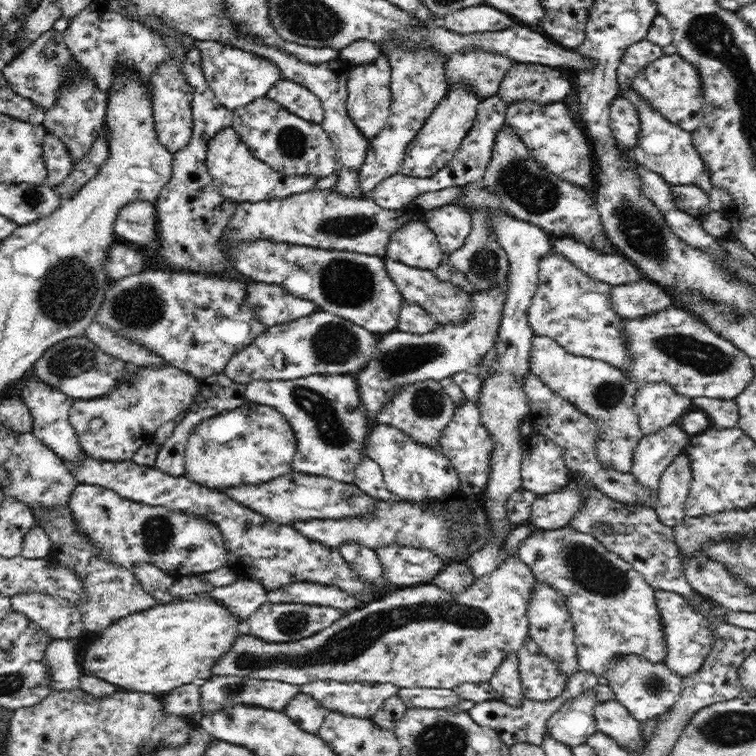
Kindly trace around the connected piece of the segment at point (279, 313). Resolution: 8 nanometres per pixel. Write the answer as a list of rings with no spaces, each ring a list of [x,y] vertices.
[[[250,282],[248,303],[254,305],[256,317],[266,325],[303,319],[320,310],[319,304],[306,297],[297,297],[276,283]]]

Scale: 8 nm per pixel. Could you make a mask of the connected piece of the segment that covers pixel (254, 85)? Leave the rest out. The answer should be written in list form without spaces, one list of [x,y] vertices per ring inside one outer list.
[[[195,40],[195,42],[201,50],[201,66],[207,84],[221,105],[231,110],[258,98],[266,98],[272,84],[276,84],[276,80],[281,76],[276,72],[276,67],[265,58],[259,58],[239,48],[224,46],[214,41]]]

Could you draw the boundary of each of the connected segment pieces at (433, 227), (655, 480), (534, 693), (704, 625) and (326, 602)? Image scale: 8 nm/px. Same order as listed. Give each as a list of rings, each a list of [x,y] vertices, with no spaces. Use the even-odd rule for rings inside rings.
[[[460,203],[436,206],[425,210],[422,220],[437,238],[444,253],[452,254],[469,233],[470,216]]]
[[[680,419],[646,433],[635,448],[630,474],[648,487],[659,488],[662,473],[677,454],[686,451],[691,437]]]
[[[532,635],[519,644],[519,677],[522,695],[531,702],[550,702],[565,694],[569,676],[558,661],[544,652]]]
[[[657,591],[656,604],[664,618],[664,631],[666,631],[666,643],[668,643],[664,662],[683,677],[698,672],[706,658],[710,656],[714,642],[716,642],[718,628],[723,623],[727,623],[729,612],[726,612],[718,603],[700,596],[697,592],[686,596],[678,592]],[[703,599],[712,603],[712,606],[708,606],[708,610],[705,608]]]
[[[295,583],[282,589],[268,592],[273,603],[304,604],[312,607],[329,607],[343,614],[357,609],[359,600],[340,591],[315,583]]]

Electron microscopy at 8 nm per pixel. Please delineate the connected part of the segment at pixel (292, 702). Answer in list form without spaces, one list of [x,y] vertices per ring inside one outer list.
[[[301,691],[287,700],[283,710],[294,721],[294,724],[310,732],[318,732],[327,711],[320,701]]]

